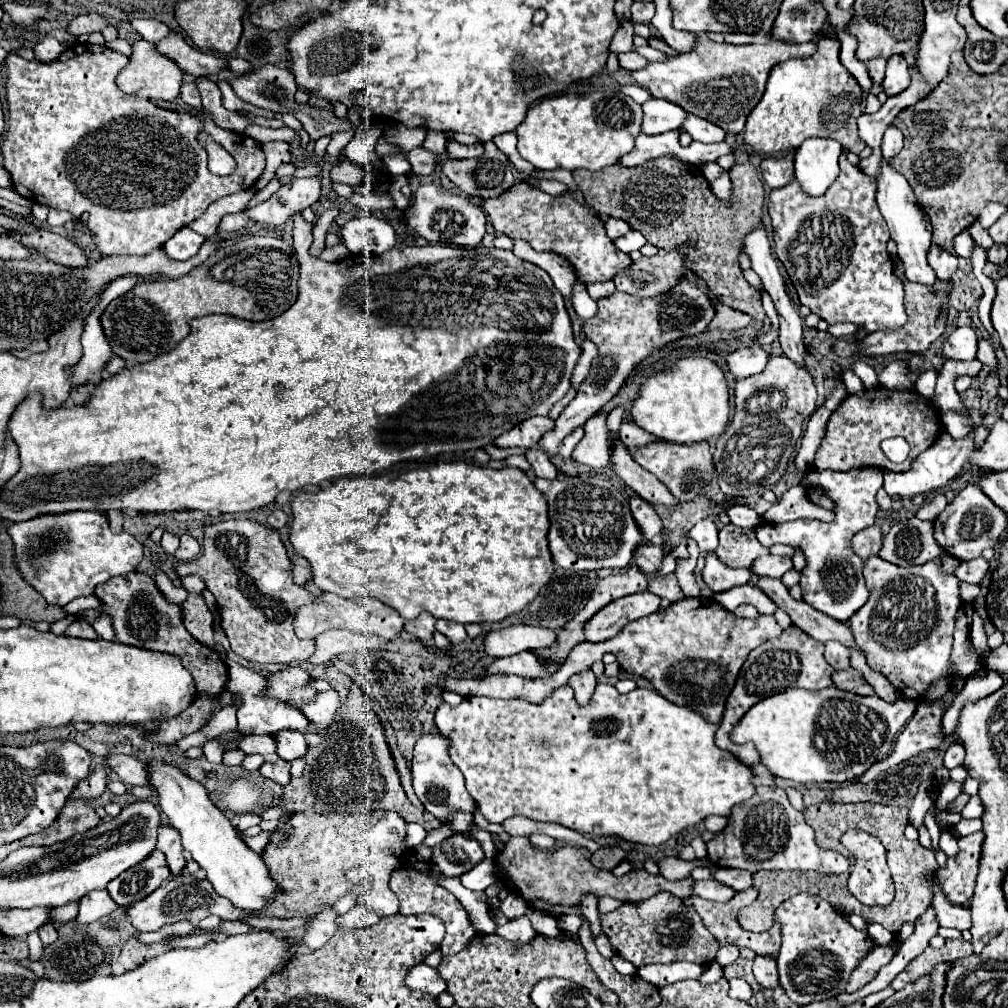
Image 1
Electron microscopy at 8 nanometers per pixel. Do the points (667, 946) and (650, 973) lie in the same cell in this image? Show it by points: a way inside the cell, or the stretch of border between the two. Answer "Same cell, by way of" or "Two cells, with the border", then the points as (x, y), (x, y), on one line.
Two cells, with the border (638, 968), (652, 964), (676, 963), (677, 961), (693, 962), (699, 965), (705, 965)

